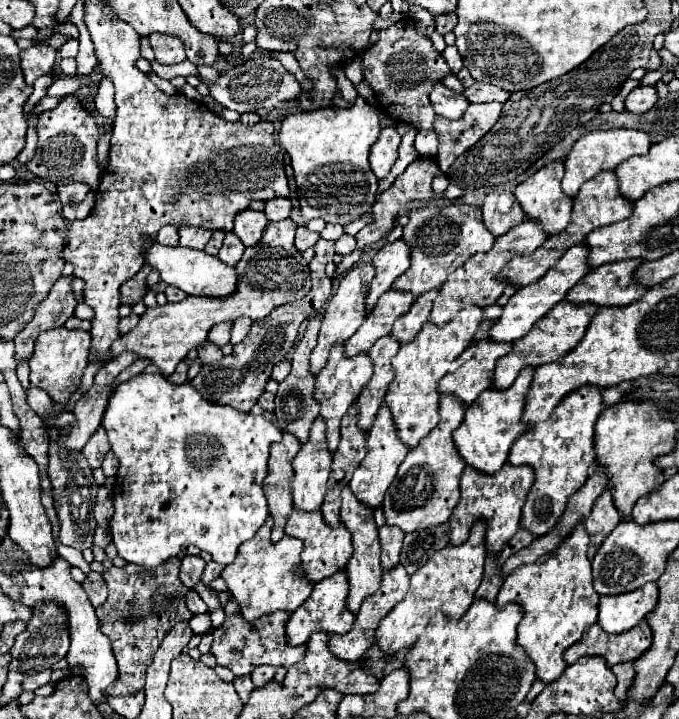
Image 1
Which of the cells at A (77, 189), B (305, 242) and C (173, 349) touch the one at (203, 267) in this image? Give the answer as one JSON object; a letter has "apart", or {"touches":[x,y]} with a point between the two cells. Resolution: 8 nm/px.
{"A":"apart","B":"apart","C":{"touches":[219,297]}}

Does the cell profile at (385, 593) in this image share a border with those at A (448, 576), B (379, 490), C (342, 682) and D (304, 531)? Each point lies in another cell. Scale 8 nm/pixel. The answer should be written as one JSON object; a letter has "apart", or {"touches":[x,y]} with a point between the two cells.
{"A":{"touches":[391,609]},"B":"apart","C":{"touches":[335,656]},"D":"apart"}

